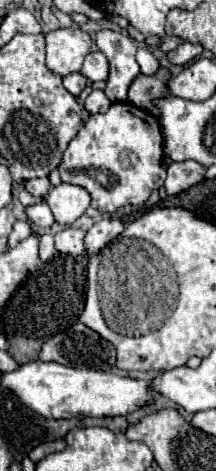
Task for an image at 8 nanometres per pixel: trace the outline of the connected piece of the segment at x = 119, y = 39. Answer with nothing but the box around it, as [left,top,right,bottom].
[95,30,141,102]

